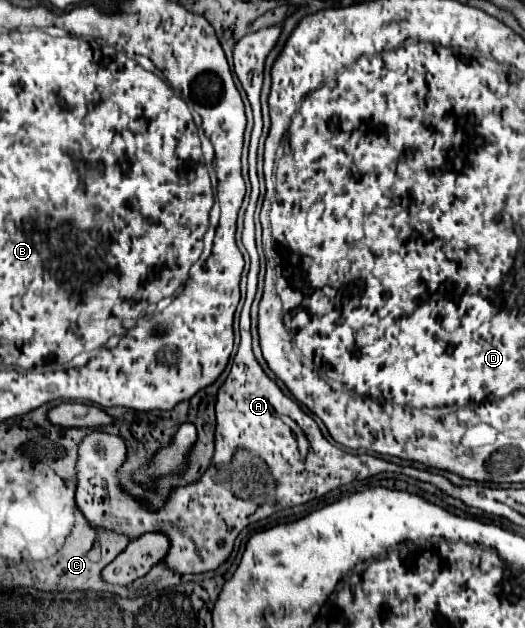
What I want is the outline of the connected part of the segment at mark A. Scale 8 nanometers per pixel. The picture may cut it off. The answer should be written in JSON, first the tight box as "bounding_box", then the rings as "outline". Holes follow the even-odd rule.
{"bounding_box":[76,26,488,574],"outline":[[[270,26],[258,30],[254,34],[244,36],[236,46],[244,48],[238,50],[236,56],[234,46],[234,72],[242,82],[248,100],[254,110],[254,130],[250,140],[250,204],[244,216],[244,232],[242,244],[250,254],[250,272],[248,272],[248,294],[240,316],[240,346],[232,362],[232,370],[226,382],[218,390],[216,402],[216,438],[214,438],[214,456],[208,470],[192,484],[172,488],[164,506],[160,510],[150,510],[138,498],[128,494],[118,480],[120,466],[126,462],[126,444],[122,438],[106,434],[106,432],[92,432],[80,444],[80,460],[78,460],[78,490],[76,490],[76,504],[84,512],[86,520],[92,526],[102,526],[106,530],[114,530],[120,534],[128,534],[132,540],[152,532],[162,530],[170,538],[170,552],[166,556],[166,564],[180,574],[198,574],[206,570],[216,570],[232,552],[236,536],[242,532],[244,526],[250,522],[258,522],[268,518],[276,510],[290,508],[296,504],[304,504],[308,500],[320,498],[326,492],[344,486],[354,480],[364,480],[368,476],[380,472],[402,472],[406,476],[432,482],[444,492],[454,498],[460,498],[468,506],[478,506],[478,498],[488,496],[486,486],[456,486],[442,474],[432,474],[428,470],[418,470],[412,466],[398,466],[384,458],[376,458],[370,454],[348,454],[338,446],[330,444],[318,424],[300,410],[300,406],[290,400],[278,386],[272,382],[266,372],[258,366],[252,354],[252,336],[250,336],[250,304],[256,294],[258,282],[258,252],[254,244],[254,208],[258,200],[258,176],[256,176],[256,150],[258,140],[262,134],[262,114],[260,114],[260,86],[262,86],[262,72],[264,62],[270,50],[276,46],[282,28]],[[286,418],[294,420],[308,436],[310,452],[302,460],[298,452],[296,434],[284,422]]]}

